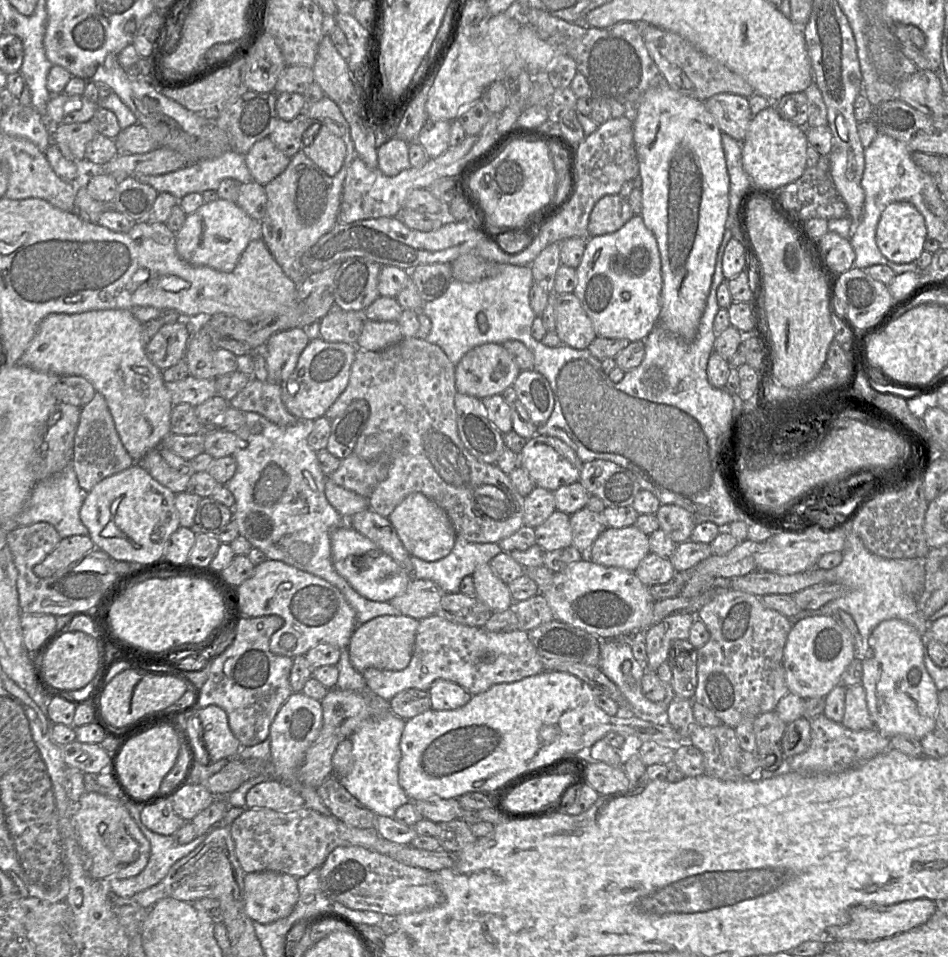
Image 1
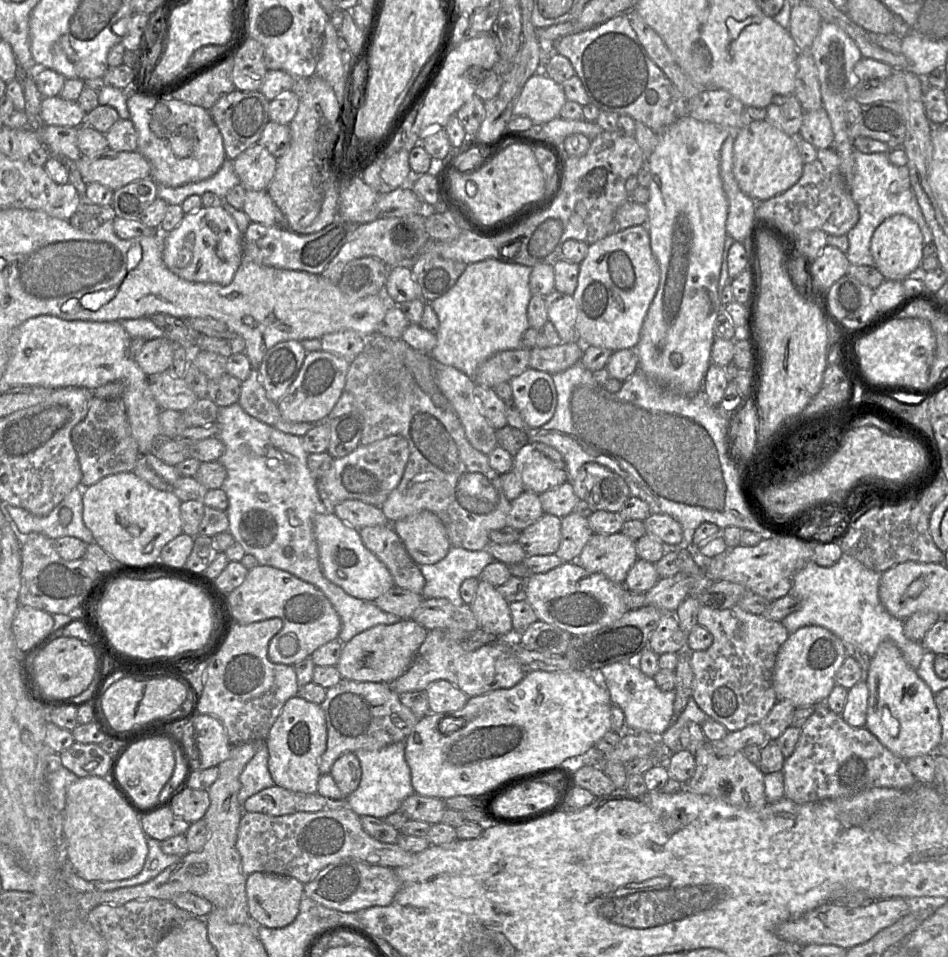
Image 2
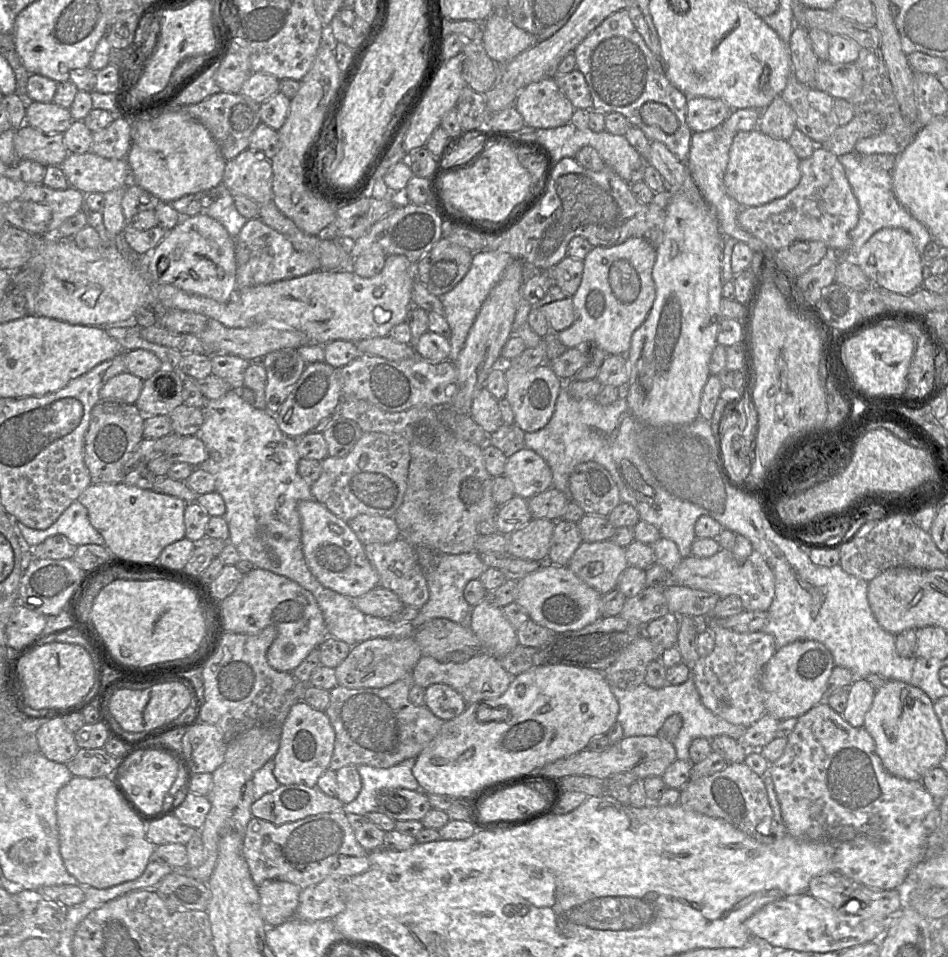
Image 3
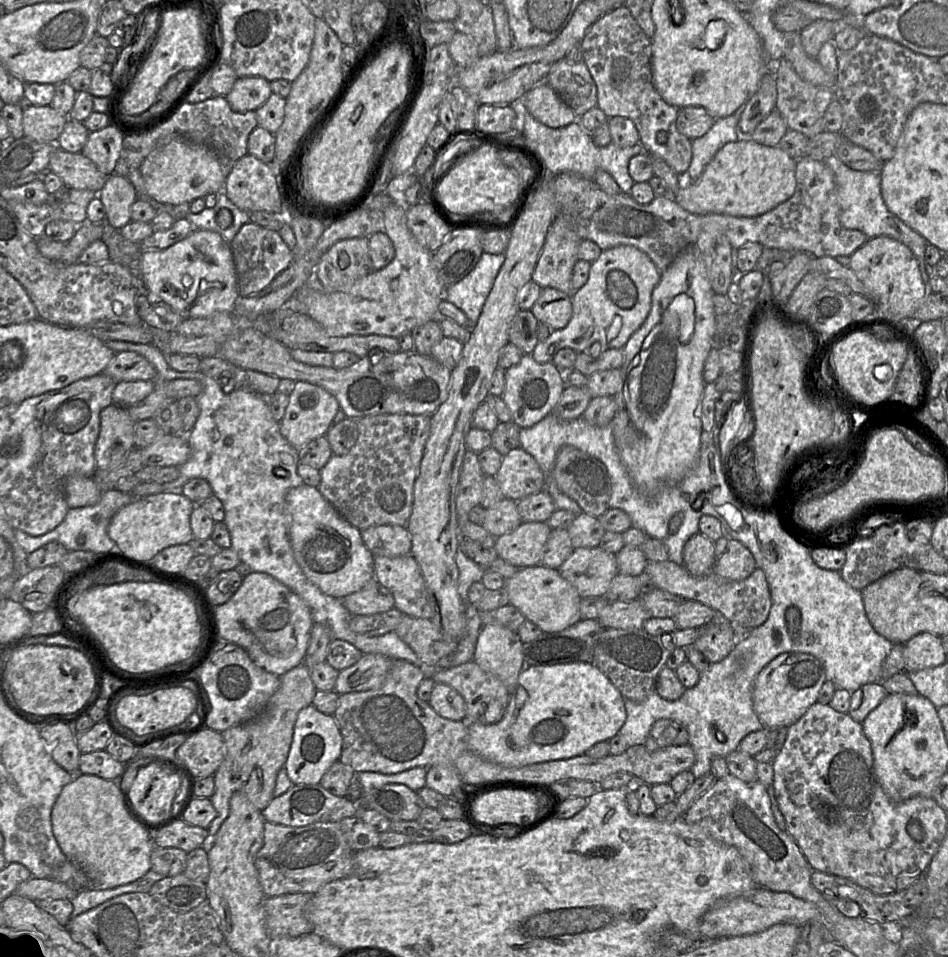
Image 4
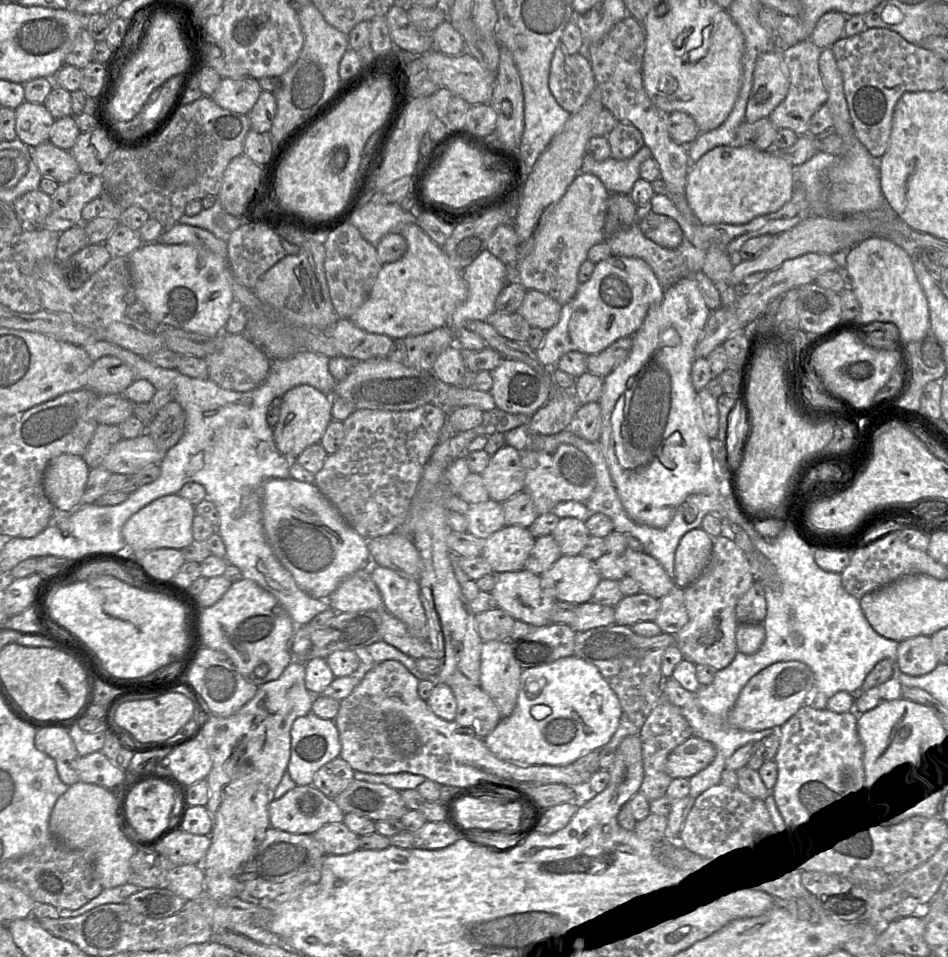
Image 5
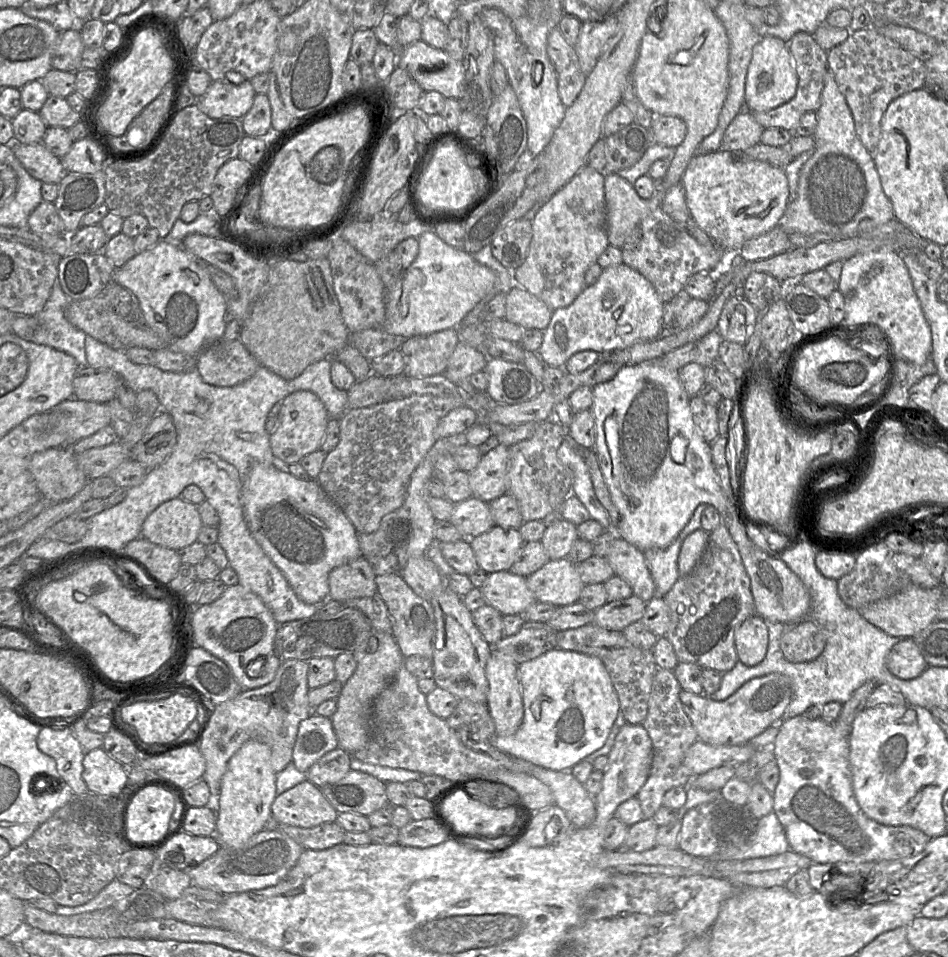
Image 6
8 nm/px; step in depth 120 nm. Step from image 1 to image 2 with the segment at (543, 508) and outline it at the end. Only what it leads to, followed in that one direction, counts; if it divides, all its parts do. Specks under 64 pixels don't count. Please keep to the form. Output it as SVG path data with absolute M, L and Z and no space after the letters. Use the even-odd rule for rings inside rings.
M524 491L519 497L511 501L506 526L521 532L535 523L543 514L539 495Z

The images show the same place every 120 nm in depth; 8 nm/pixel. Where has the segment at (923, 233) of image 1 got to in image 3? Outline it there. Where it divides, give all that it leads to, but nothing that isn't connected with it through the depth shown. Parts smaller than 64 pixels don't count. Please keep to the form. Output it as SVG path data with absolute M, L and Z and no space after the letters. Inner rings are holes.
M883 228L875 232L851 259L858 264L871 282L899 294L911 294L923 285L922 260L912 235L902 228Z

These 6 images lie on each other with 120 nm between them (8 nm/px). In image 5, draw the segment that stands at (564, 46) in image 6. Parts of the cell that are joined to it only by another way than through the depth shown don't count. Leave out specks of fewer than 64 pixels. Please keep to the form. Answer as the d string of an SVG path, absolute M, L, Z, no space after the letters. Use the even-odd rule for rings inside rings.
M559 44L551 60L548 85L559 105L570 114L577 112L596 87L586 49L569 54Z

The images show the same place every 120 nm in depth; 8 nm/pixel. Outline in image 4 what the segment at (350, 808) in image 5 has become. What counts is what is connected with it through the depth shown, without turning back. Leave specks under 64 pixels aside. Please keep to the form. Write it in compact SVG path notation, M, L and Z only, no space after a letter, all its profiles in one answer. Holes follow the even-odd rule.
M385 784L365 796L361 786L361 801L357 804L379 812L392 822L417 820L427 807L417 792L403 784Z

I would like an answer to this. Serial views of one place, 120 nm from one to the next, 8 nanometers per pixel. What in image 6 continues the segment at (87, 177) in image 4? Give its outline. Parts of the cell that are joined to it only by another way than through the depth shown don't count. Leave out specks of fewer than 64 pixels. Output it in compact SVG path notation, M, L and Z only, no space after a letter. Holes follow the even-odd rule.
M12 142L13 152L26 171L42 183L59 184L67 175L61 159L40 143Z

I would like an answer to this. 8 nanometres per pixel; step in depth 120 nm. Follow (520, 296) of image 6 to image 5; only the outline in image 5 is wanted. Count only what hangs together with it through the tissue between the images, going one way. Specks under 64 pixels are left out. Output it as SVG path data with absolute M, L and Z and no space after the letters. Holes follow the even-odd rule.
M527 290L518 312L533 327L548 331L561 316L562 305L537 290Z

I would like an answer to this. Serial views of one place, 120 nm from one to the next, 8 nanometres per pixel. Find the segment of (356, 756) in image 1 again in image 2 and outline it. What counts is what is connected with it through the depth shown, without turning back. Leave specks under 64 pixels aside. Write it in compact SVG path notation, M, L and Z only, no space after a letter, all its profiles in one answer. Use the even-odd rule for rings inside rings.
M405 741L387 745L379 750L358 750L362 776L359 787L347 799L348 807L361 816L385 819L397 812L402 802L414 792L410 768L405 760Z

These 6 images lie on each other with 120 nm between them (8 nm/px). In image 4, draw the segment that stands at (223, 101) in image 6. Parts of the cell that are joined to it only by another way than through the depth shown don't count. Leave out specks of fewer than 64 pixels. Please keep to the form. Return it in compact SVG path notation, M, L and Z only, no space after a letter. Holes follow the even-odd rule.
M260 76L239 77L225 97L232 110L239 113L256 111L263 105L272 90L270 82Z

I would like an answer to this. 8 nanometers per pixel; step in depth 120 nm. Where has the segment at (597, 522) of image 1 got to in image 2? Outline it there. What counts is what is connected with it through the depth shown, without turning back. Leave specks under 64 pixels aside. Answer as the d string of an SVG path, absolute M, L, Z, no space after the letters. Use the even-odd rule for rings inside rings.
M571 512L561 520L561 541L555 554L564 563L577 561L584 546L593 534L588 519Z

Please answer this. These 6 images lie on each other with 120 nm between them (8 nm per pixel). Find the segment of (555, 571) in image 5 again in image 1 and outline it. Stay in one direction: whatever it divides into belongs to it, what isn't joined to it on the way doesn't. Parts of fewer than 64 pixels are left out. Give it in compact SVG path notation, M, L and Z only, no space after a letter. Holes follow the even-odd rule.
M631 525L607 527L594 541L586 557L603 566L634 572L649 553L649 535Z

